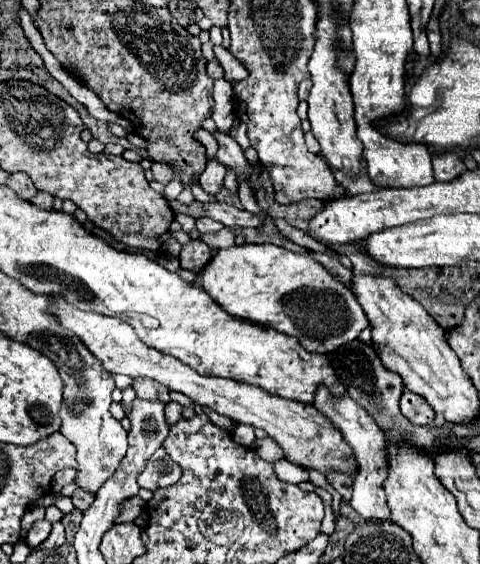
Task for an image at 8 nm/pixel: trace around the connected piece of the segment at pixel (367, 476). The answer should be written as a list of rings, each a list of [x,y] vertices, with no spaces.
[[[317,388],[317,396],[313,406],[325,414],[333,426],[337,430],[343,432],[345,442],[353,448],[357,462],[359,462],[359,472],[355,476],[355,484],[353,484],[353,498],[351,498],[351,506],[365,518],[379,518],[379,520],[387,520],[391,516],[389,506],[387,506],[387,496],[383,490],[383,480],[387,478],[387,460],[389,460],[389,452],[387,452],[387,442],[383,432],[379,430],[379,426],[375,424],[375,420],[359,406],[355,404],[347,394],[345,396],[333,396],[329,394],[329,390],[325,388]]]

